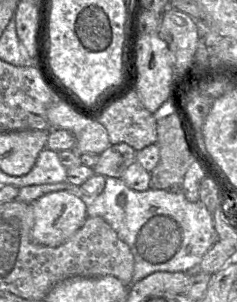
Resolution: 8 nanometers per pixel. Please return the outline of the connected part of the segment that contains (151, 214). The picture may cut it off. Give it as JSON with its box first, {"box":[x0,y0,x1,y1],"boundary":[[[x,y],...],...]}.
{"box":[16,177,219,284],"boundary":[[[106,177],[105,187],[97,196],[87,194],[81,186],[69,182],[25,186],[19,189],[16,200],[32,203],[40,197],[67,191],[79,197],[87,207],[88,217],[103,218],[130,248],[134,257],[131,284],[158,272],[202,272],[199,263],[208,250],[219,240],[214,228],[213,214],[203,202],[190,202],[181,193],[149,188],[146,191],[130,189],[121,178]]]}

